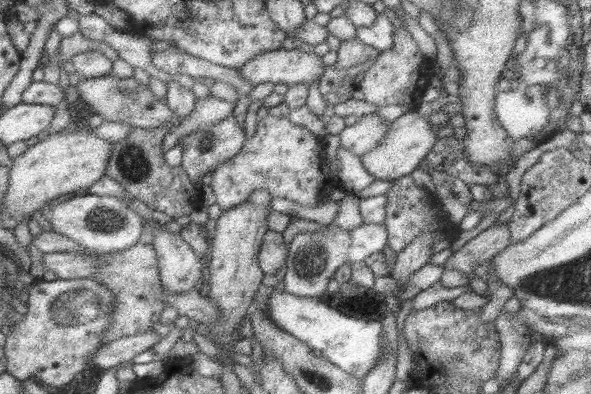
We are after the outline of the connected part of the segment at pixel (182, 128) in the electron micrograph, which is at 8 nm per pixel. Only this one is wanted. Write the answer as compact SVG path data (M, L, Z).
M211 94L196 100L191 113L182 119L180 126L163 137L161 150L165 153L177 145L185 135L191 135L200 127L216 124L220 119L225 119L231 115L233 107L231 102L211 96Z

